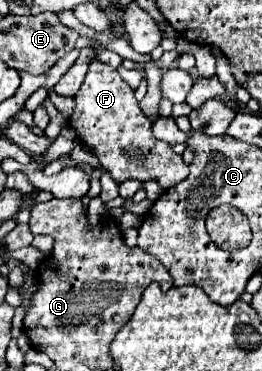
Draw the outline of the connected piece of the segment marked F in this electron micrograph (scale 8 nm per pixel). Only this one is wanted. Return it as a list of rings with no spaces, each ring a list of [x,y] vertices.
[[[93,58],[87,78],[75,94],[75,102],[77,106],[69,118],[69,126],[77,132],[79,140],[99,156],[101,166],[117,184],[131,178],[141,182],[155,180],[163,190],[167,190],[189,176],[189,166],[171,150],[171,144],[153,138],[149,118],[141,112],[133,90],[125,80],[121,80],[115,68]]]

